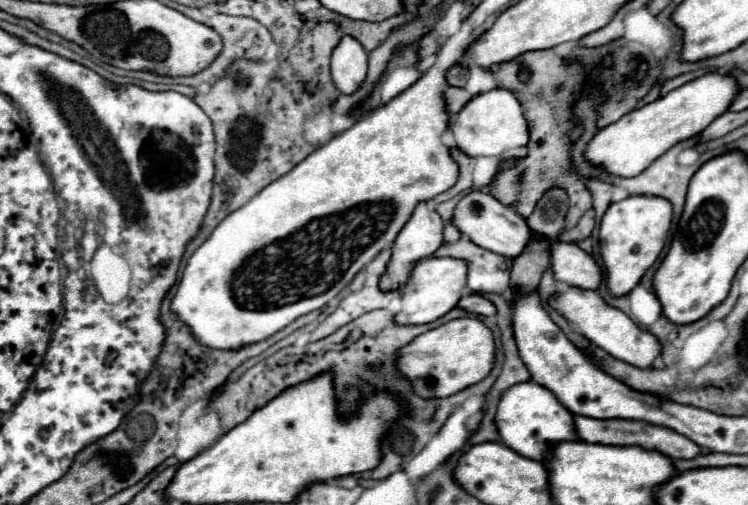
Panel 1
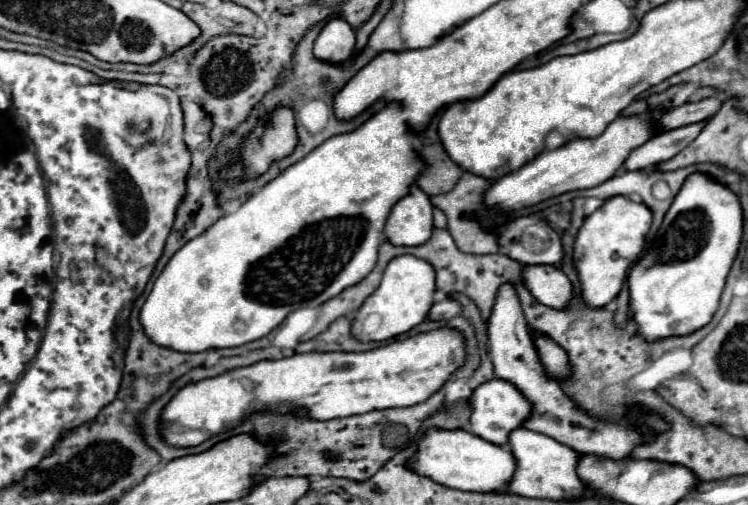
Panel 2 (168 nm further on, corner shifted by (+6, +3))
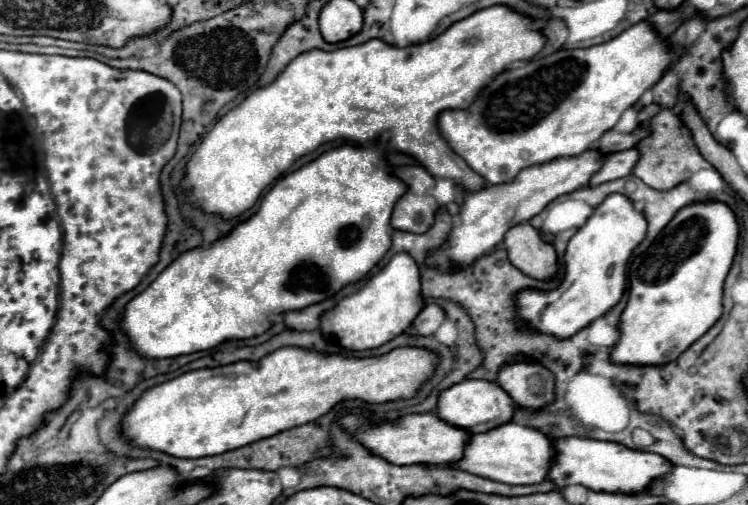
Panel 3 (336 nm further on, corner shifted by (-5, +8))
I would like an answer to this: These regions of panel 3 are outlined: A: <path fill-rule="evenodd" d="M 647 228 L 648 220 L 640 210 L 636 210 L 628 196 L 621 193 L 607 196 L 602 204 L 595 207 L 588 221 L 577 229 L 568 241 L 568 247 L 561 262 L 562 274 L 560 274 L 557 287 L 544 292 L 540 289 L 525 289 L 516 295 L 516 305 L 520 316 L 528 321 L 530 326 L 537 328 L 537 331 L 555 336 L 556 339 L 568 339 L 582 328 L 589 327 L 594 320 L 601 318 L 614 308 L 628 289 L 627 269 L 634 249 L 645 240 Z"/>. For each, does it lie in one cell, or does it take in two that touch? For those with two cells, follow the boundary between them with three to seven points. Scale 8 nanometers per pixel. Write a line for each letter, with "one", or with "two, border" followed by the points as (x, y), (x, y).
A: one

